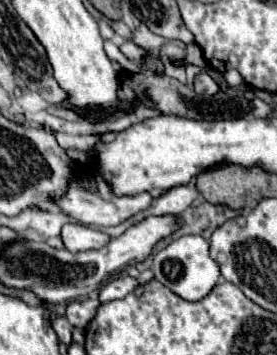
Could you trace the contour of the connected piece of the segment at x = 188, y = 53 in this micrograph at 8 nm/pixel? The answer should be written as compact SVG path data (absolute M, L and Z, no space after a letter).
M195 44L187 46L183 60L173 60L173 64L175 64L175 66L179 66L179 64L195 64L195 66L199 66L199 68L205 68L205 66L207 66L207 62L205 62L205 58L203 58L203 50L201 50L199 46L195 46Z

